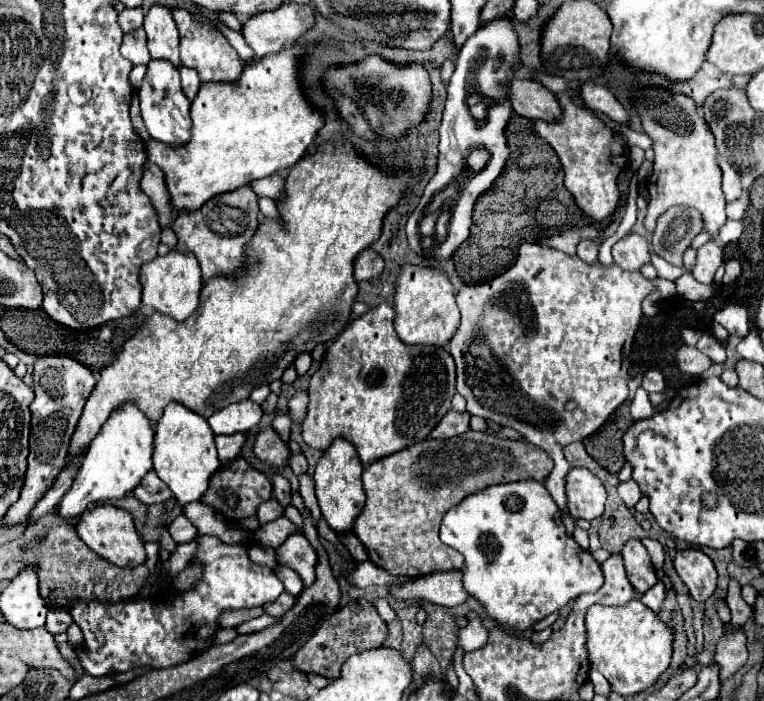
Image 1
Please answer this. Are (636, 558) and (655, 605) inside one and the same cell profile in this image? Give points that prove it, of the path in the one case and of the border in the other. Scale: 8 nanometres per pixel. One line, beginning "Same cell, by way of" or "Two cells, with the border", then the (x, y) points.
Two cells, with the border (640, 595), (645, 594), (645, 592), (647, 592), (647, 590), (649, 590), (651, 586), (654, 586), (658, 581)

